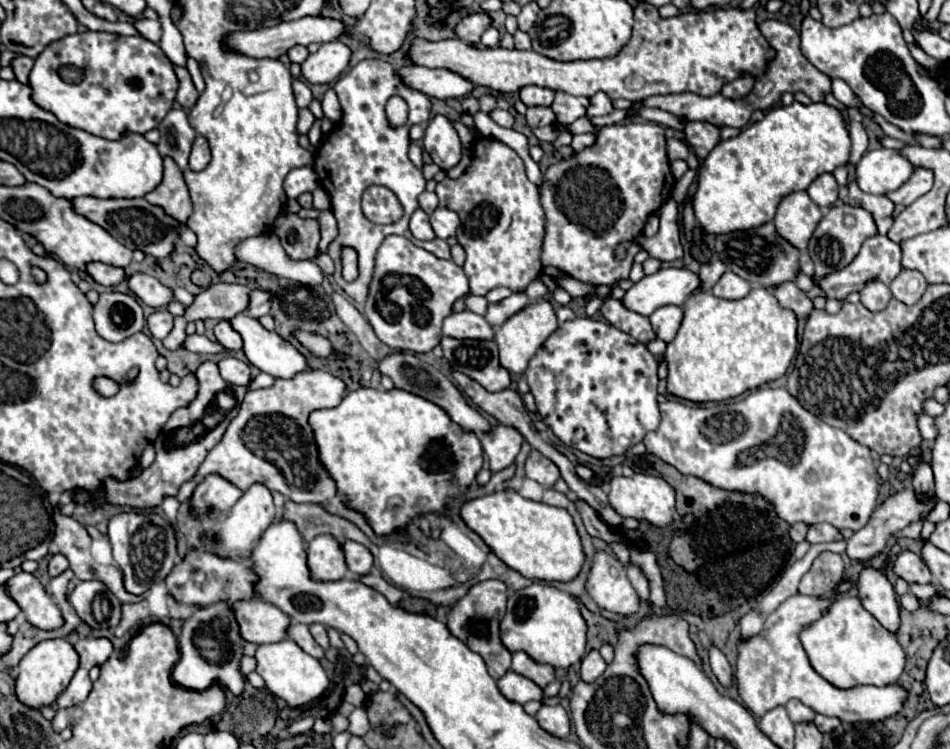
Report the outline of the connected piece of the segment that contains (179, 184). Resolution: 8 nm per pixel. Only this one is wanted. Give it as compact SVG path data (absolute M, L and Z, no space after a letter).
M163 159L163 167L163 181L151 193L147 193L145 199L161 207L167 215L173 215L173 219L177 219L179 223L187 223L193 211L183 173L177 163L173 163L173 159Z

